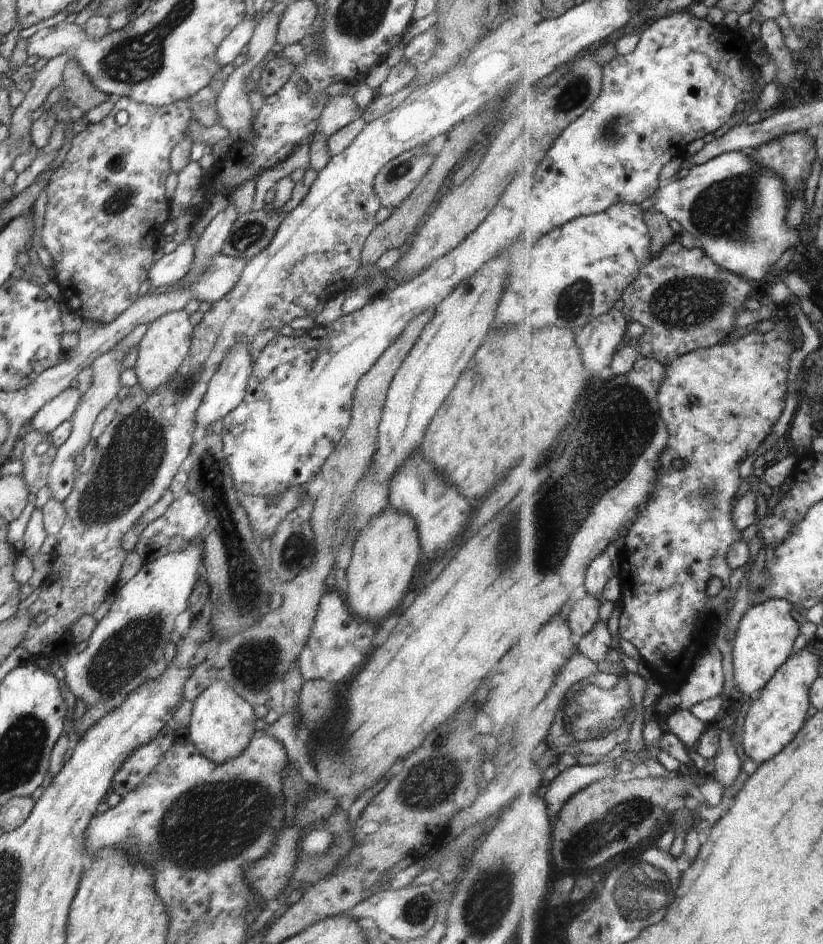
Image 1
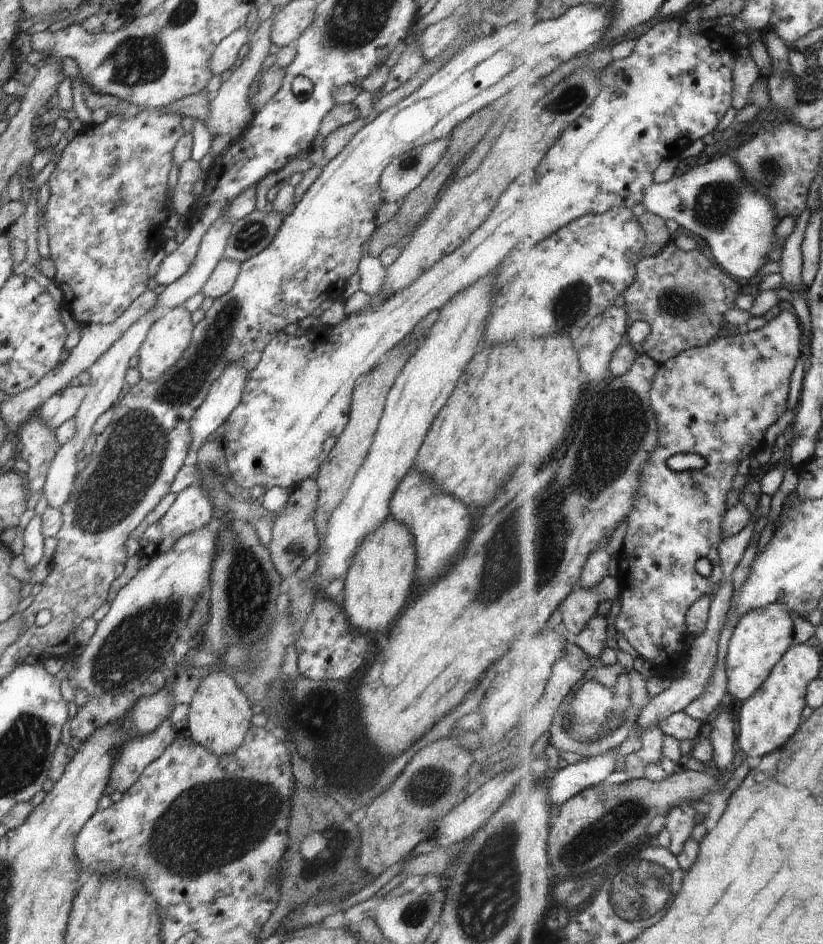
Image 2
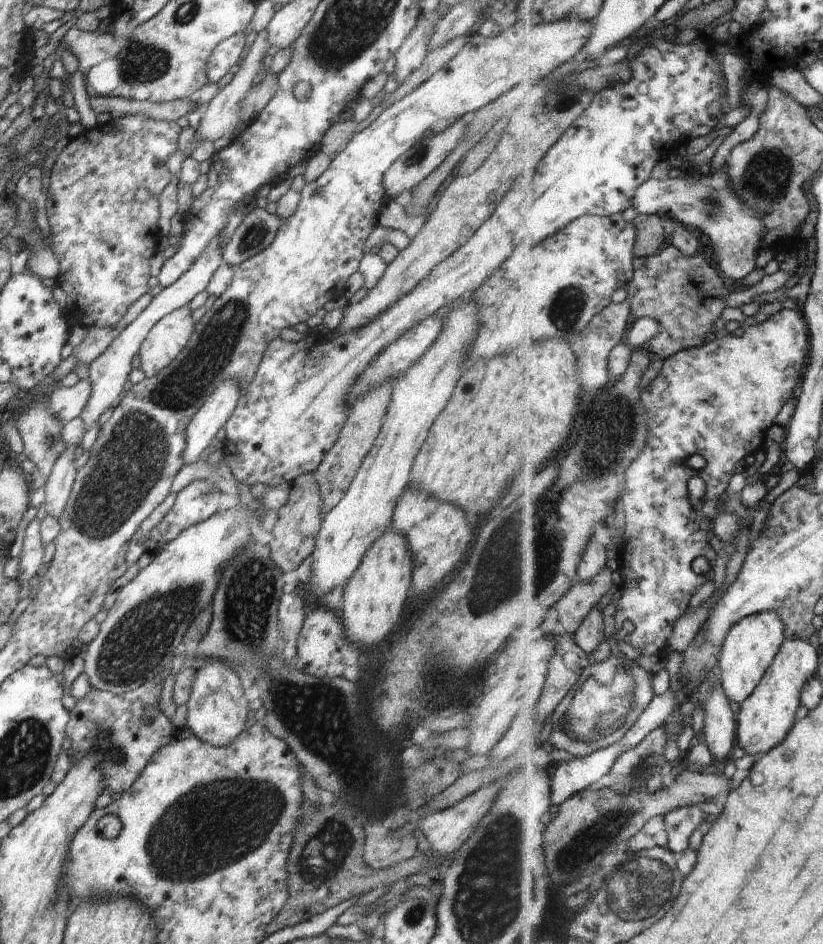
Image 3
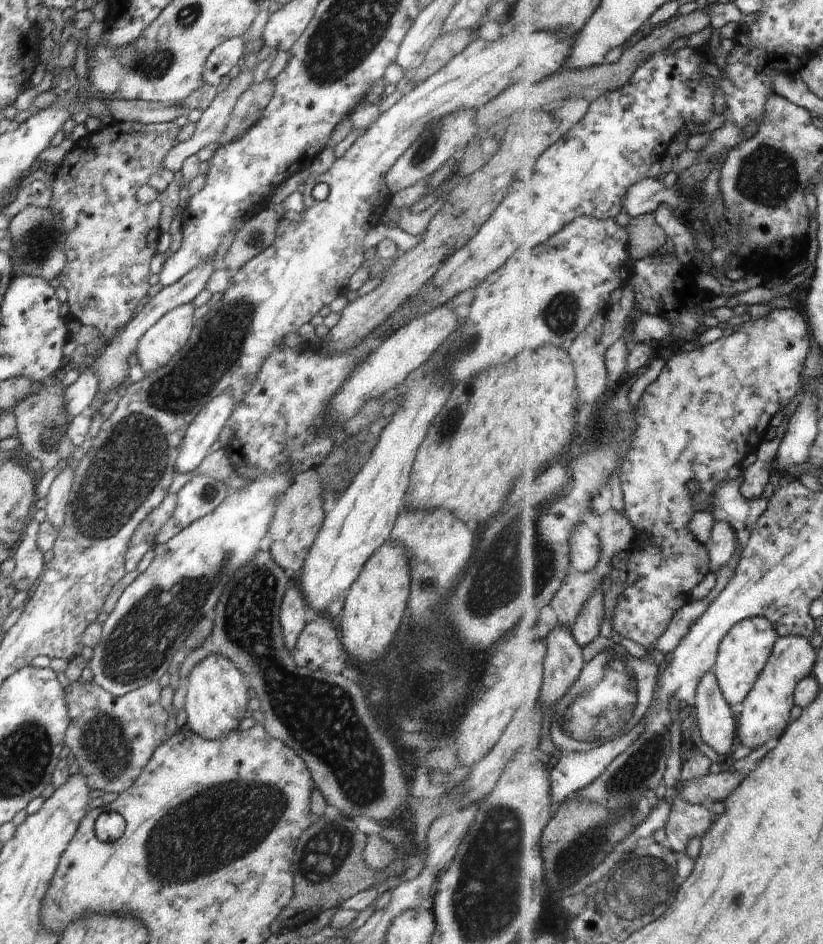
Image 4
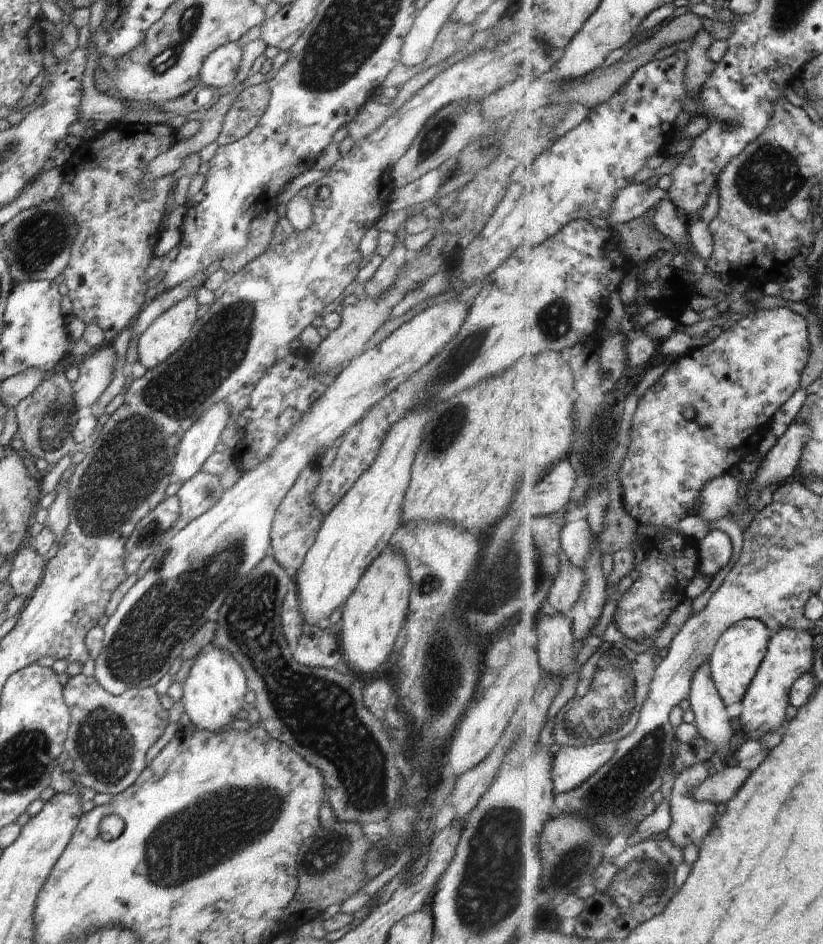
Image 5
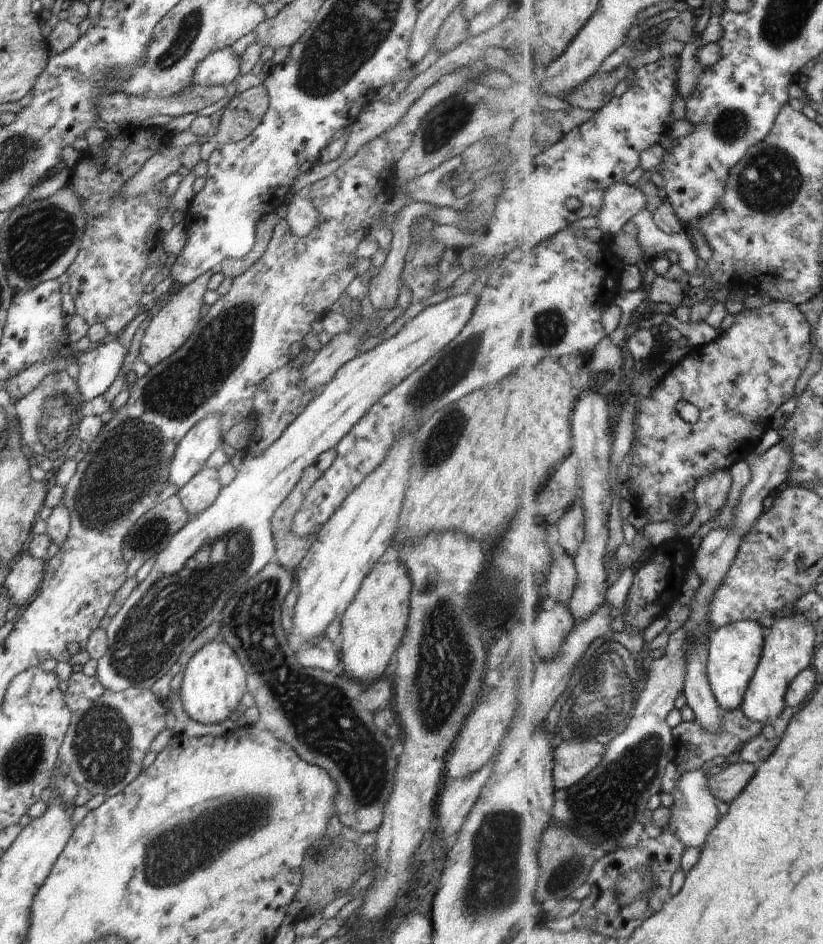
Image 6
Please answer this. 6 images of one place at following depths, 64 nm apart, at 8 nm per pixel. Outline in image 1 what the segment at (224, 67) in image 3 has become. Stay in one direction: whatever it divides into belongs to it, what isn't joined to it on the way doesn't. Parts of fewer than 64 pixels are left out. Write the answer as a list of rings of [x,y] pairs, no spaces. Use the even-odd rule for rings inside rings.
[[[246,14],[240,24],[237,24],[234,30],[224,38],[224,42],[216,50],[216,64],[218,66],[228,66],[228,64],[232,64],[236,60],[236,56],[241,54],[242,48],[250,42],[257,21],[256,18],[250,18],[250,15]]]

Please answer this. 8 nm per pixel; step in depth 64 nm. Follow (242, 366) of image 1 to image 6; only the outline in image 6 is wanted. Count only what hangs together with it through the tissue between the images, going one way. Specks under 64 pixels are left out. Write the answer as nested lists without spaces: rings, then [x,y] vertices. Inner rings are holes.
[[[218,414],[208,416],[202,423],[196,424],[176,448],[166,485],[182,489],[205,468],[208,458],[221,442],[221,419]]]

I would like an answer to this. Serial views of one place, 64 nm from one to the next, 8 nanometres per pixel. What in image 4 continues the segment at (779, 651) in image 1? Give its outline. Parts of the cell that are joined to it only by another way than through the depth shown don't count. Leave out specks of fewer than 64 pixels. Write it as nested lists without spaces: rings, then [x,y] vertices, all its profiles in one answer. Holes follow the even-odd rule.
[[[757,617],[744,620],[732,628],[732,631],[725,637],[714,671],[724,697],[731,706],[740,704],[740,702],[744,703],[751,695],[756,682],[772,657],[779,636],[780,634],[771,621],[765,617]]]

